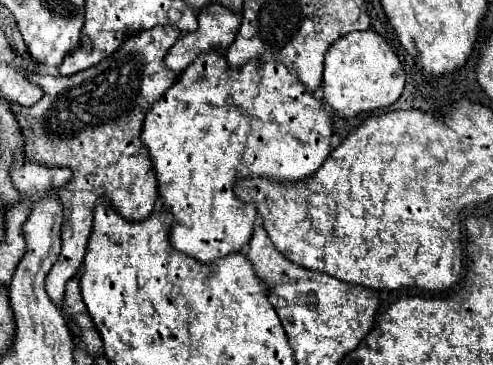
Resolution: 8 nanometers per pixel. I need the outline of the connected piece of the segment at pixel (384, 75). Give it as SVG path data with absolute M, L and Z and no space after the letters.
M372 30L350 32L336 40L326 54L322 82L324 102L336 118L347 119L362 112L374 112L378 108L392 106L400 98L404 80L406 74L398 56L380 34Z

